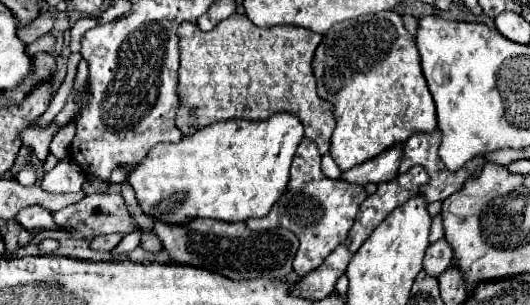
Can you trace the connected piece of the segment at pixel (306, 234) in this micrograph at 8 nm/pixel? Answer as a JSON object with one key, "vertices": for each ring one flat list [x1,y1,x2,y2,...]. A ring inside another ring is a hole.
{"vertices":[[303,138,291,166,291,180,283,196,277,200,277,204,271,208,271,212,263,218,249,220,247,226,251,230,269,230,269,228,289,228,299,238,299,250,295,256,295,272,297,276,305,276,311,270,315,270,331,252,335,246,345,240,349,228,355,222,355,216,359,212,361,202,367,198,365,188,355,184,345,184,343,180,331,180,321,172,321,154,317,152,317,146,313,140]]}

